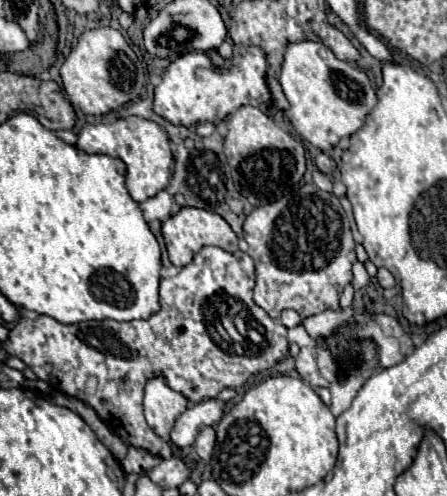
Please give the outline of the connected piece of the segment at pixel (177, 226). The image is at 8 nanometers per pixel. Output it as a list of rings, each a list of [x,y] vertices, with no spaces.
[[[182,208],[178,214],[170,216],[164,224],[162,224],[162,234],[164,234],[164,242],[168,248],[168,256],[170,262],[178,268],[188,266],[192,262],[192,258],[200,252],[200,248],[204,246],[218,246],[226,252],[236,252],[238,250],[238,236],[234,234],[234,230],[230,228],[230,224],[216,212],[210,210],[200,210],[200,208]]]

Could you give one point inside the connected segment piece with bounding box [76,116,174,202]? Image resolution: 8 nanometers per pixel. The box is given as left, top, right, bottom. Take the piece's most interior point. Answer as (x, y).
(143, 146)

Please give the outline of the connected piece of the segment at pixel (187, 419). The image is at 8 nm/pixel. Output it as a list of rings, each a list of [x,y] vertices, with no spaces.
[[[204,400],[190,406],[184,414],[176,418],[172,426],[170,432],[172,446],[176,446],[178,450],[192,446],[196,434],[206,426],[214,426],[222,418],[222,412],[224,412],[224,404],[220,404],[218,400]]]

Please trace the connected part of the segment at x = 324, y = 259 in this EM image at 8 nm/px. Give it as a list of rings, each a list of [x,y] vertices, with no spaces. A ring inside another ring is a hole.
[[[304,184],[292,200],[278,200],[260,208],[254,208],[244,222],[244,240],[248,242],[248,254],[256,264],[256,286],[254,286],[254,302],[268,312],[270,318],[278,318],[282,310],[296,310],[302,320],[316,316],[326,310],[340,312],[340,294],[344,286],[352,280],[352,262],[354,254],[354,238],[350,232],[350,224],[346,218],[340,200],[334,194],[318,190],[314,184]]]

